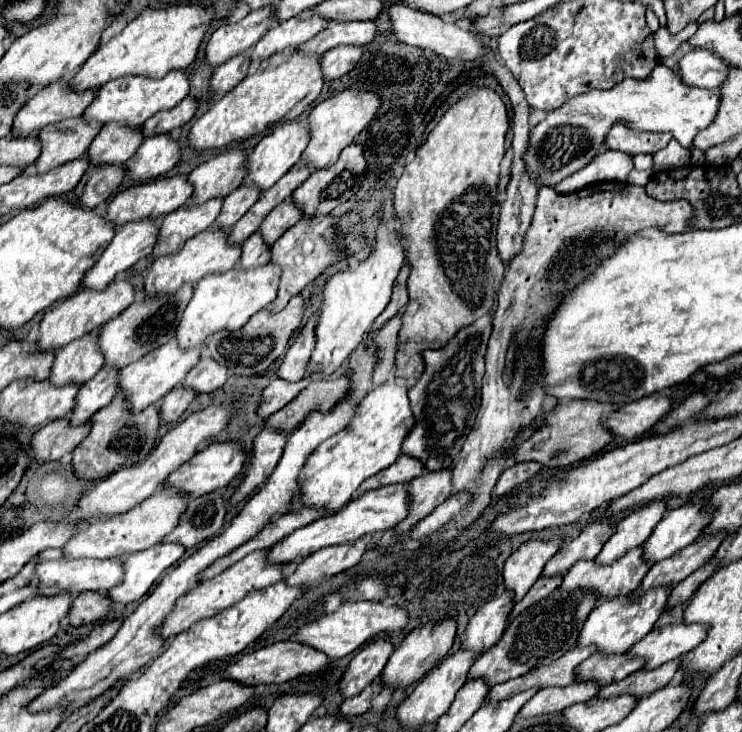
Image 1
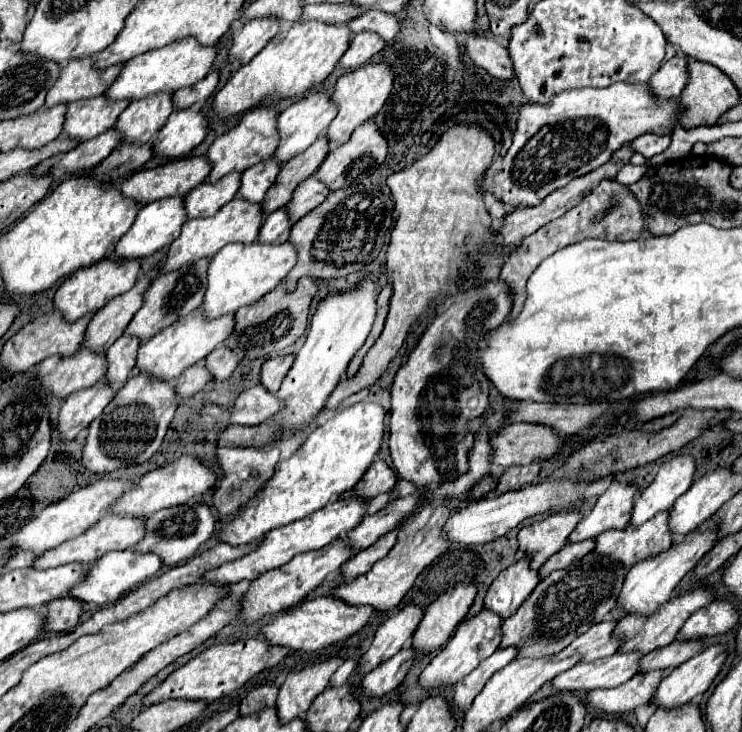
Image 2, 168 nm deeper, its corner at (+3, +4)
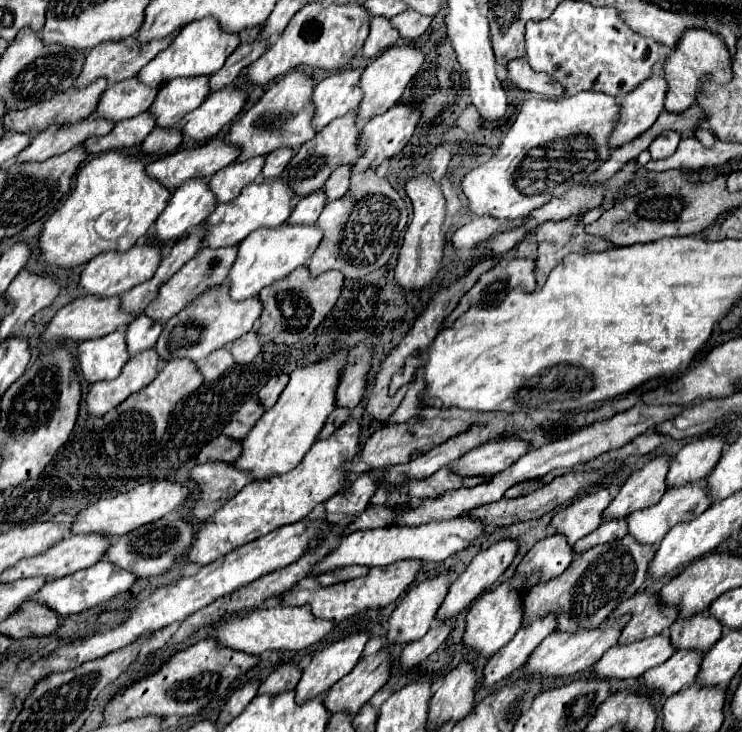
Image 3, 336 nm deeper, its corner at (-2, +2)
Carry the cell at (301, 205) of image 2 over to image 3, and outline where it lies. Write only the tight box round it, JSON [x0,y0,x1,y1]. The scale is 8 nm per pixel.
[324,163,352,201]

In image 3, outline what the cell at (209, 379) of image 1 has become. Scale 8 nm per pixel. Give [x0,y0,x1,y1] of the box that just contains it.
[230,331,262,363]

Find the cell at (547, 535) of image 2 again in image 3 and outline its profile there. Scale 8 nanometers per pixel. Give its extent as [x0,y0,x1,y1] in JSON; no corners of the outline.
[550,485,612,543]

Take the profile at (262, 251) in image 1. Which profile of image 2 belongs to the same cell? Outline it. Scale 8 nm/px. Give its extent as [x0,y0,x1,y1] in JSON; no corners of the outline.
[257,209,291,245]

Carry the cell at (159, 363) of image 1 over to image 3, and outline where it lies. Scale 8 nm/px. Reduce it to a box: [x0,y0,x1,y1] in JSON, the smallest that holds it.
[156,283,262,363]

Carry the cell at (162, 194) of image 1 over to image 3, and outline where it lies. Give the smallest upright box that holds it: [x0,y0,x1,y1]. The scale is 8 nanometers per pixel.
[148,139,240,189]

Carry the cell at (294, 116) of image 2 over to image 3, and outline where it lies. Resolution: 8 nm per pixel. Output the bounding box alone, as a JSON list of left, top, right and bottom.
[312,69,364,131]

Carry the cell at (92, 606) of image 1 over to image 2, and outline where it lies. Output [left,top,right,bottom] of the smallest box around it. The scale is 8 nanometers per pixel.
[45,597,83,631]

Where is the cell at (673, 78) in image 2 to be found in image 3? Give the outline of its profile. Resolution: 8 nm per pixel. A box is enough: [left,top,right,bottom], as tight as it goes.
[608,77,666,149]

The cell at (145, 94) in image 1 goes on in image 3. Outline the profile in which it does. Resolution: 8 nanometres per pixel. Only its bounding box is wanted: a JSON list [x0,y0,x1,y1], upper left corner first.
[138,19,240,87]

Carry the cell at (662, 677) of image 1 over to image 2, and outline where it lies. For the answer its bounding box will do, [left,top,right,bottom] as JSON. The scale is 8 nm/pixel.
[639,641,701,673]

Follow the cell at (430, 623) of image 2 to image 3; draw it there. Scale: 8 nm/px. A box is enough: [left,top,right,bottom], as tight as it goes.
[438,539,518,619]

